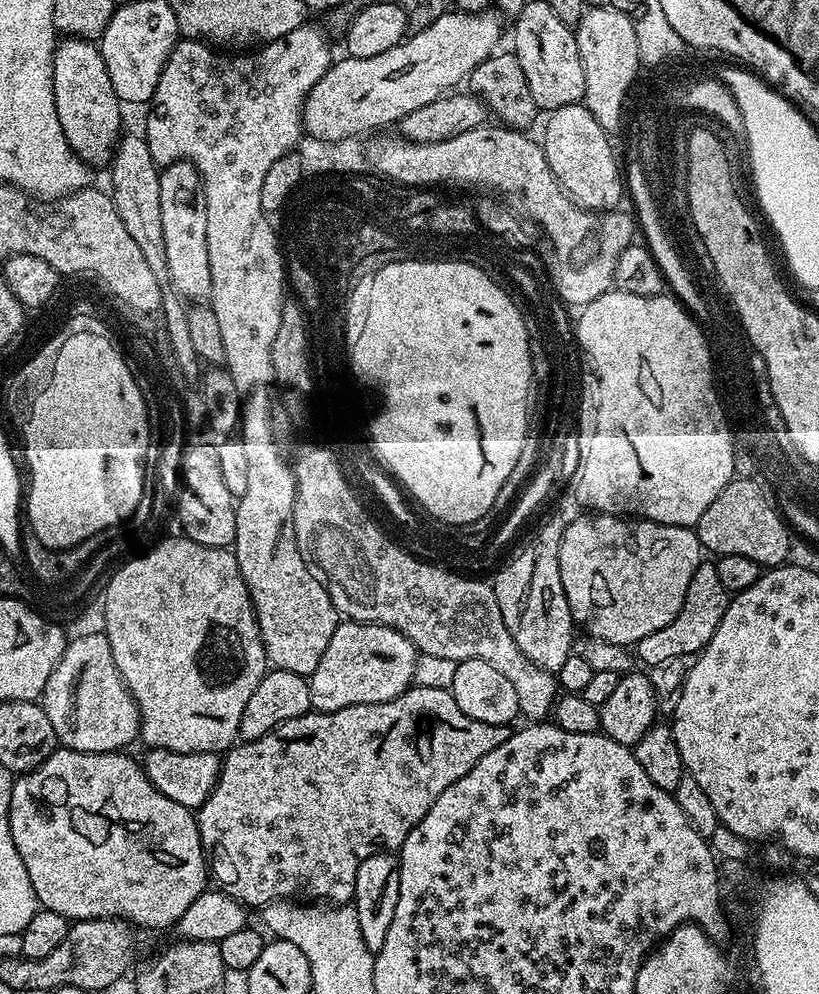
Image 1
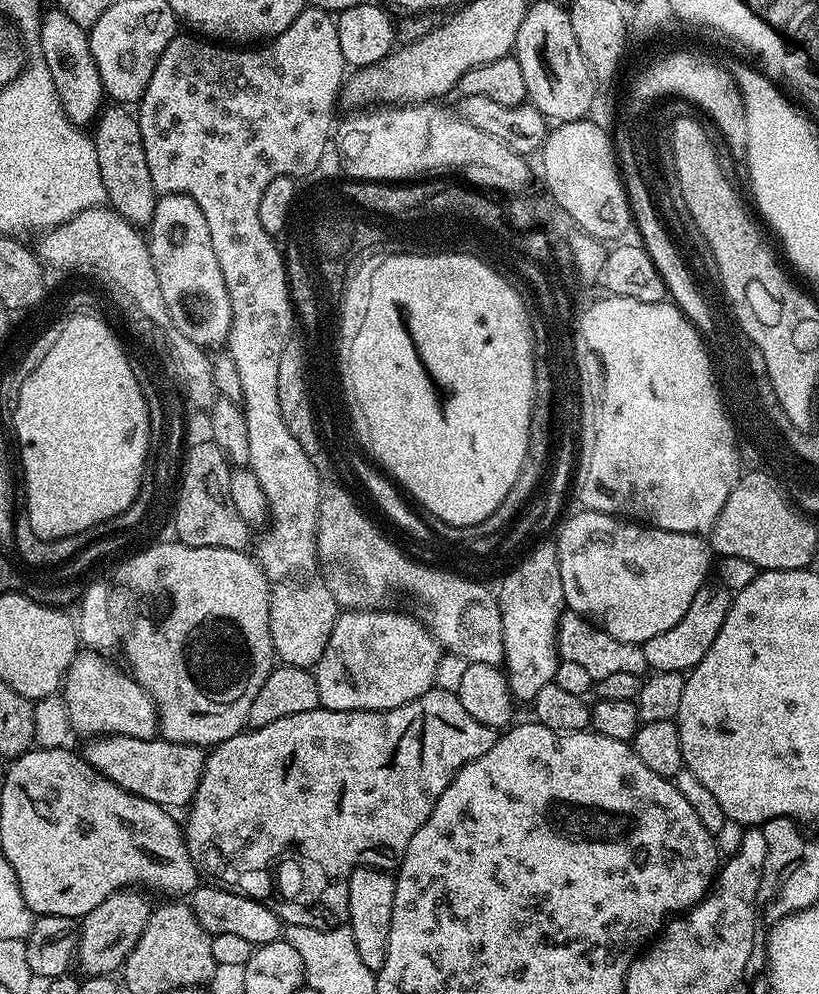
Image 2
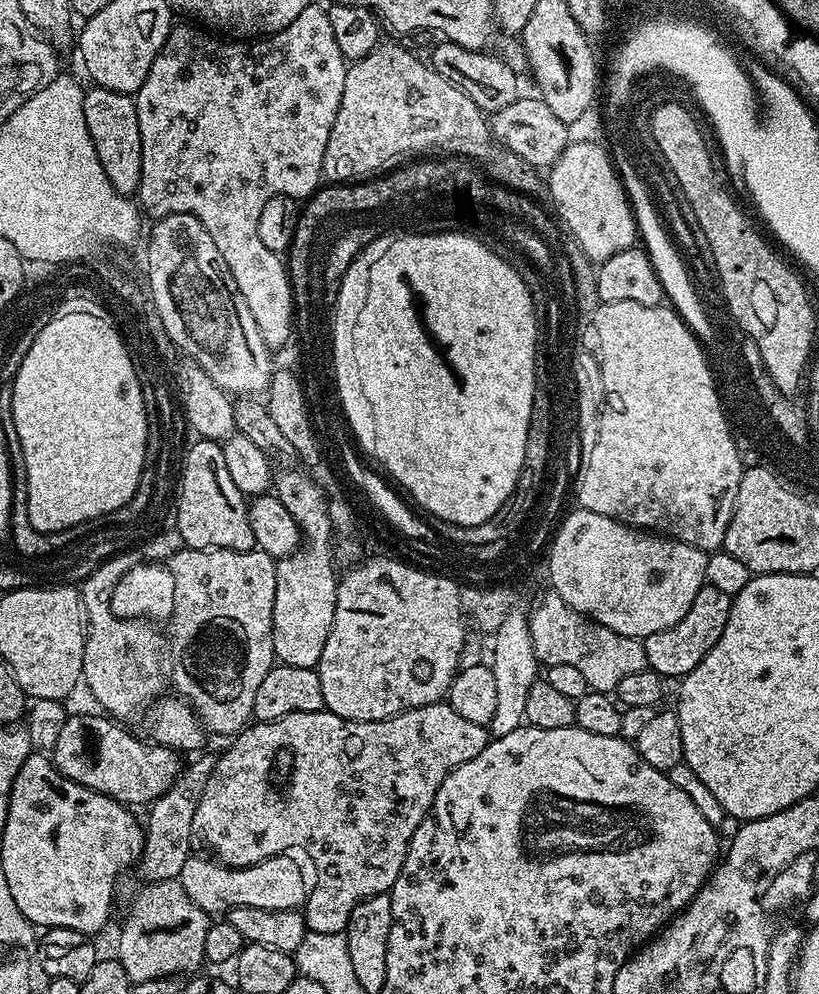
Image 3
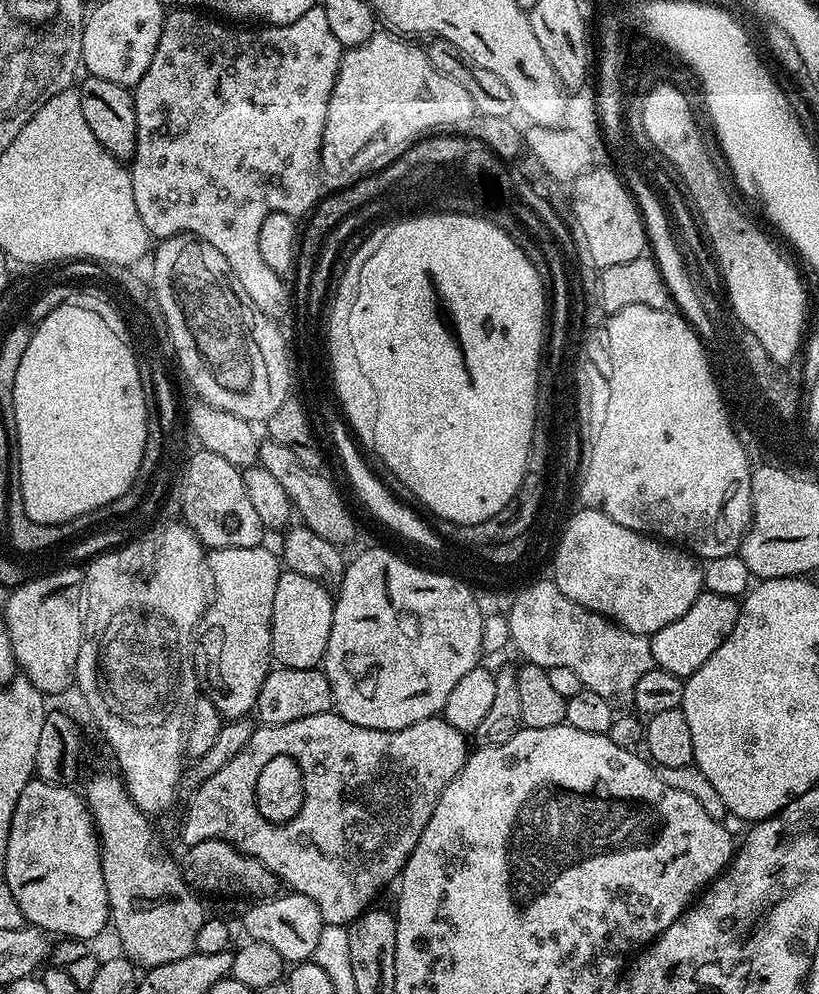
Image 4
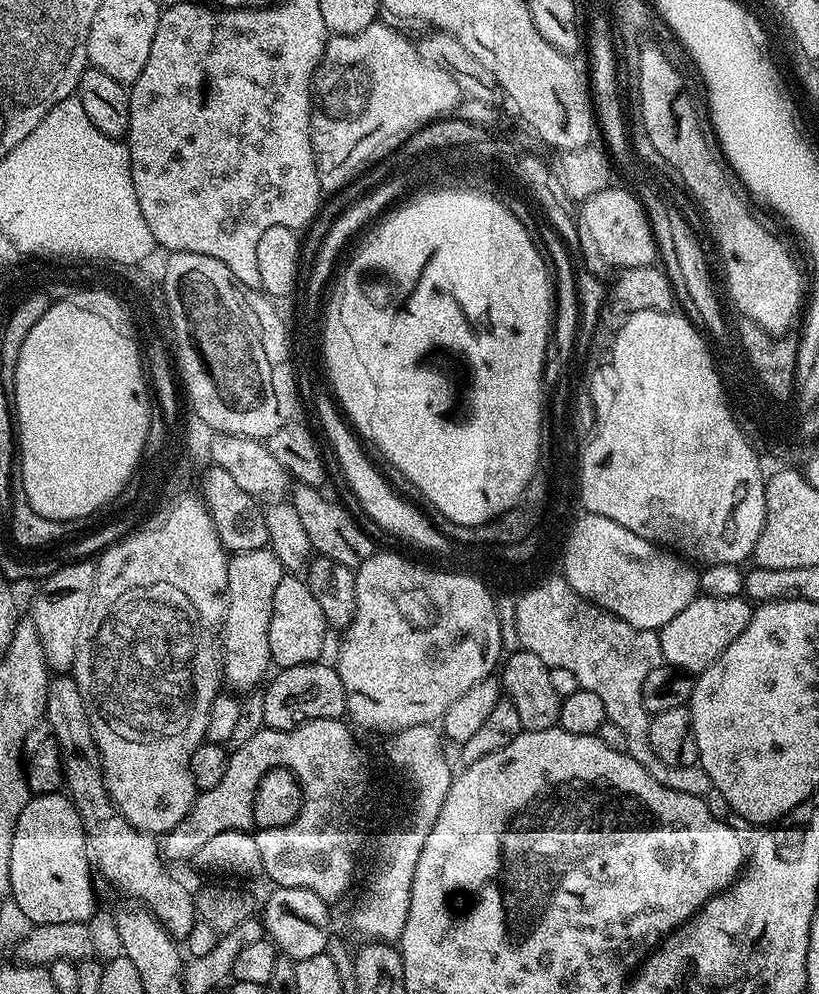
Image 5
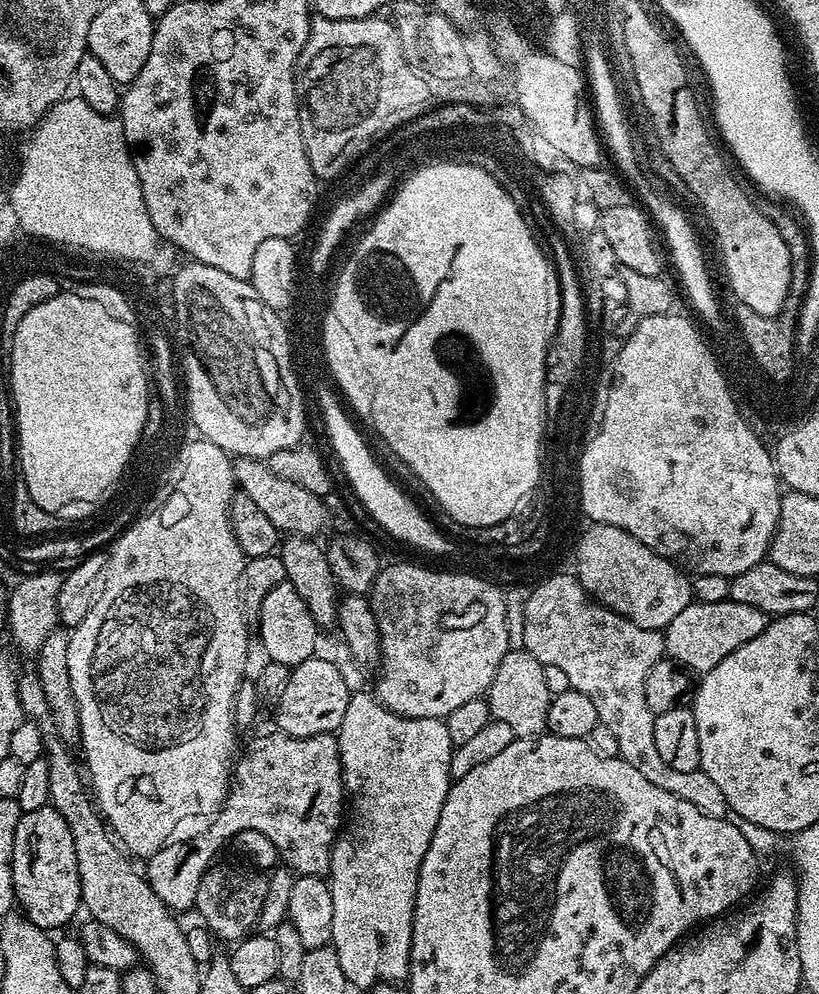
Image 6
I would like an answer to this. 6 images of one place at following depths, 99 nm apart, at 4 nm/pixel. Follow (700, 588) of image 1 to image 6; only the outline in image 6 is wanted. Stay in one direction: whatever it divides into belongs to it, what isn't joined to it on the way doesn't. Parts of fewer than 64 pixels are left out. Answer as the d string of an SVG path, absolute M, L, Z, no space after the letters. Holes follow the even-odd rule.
M727 599L722 602L702 602L696 600L688 604L674 622L663 629L664 647L667 655L677 664L684 665L693 674L703 674L714 670L726 654L734 654L738 646L746 646L750 638L758 638L766 630L769 616L755 606L745 606L743 602Z

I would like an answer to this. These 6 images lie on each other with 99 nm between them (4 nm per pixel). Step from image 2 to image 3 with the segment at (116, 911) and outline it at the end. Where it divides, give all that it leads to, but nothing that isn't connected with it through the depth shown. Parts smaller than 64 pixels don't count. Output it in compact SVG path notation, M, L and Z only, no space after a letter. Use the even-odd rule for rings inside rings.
M197 755L183 765L178 778L171 784L170 790L154 800L149 807L148 820L145 819L144 846L136 866L143 883L156 883L164 880L175 880L182 874L182 866L193 856L194 814L198 811L198 802L202 802L202 790L206 790L206 782L210 782L210 774L214 774L216 756Z

